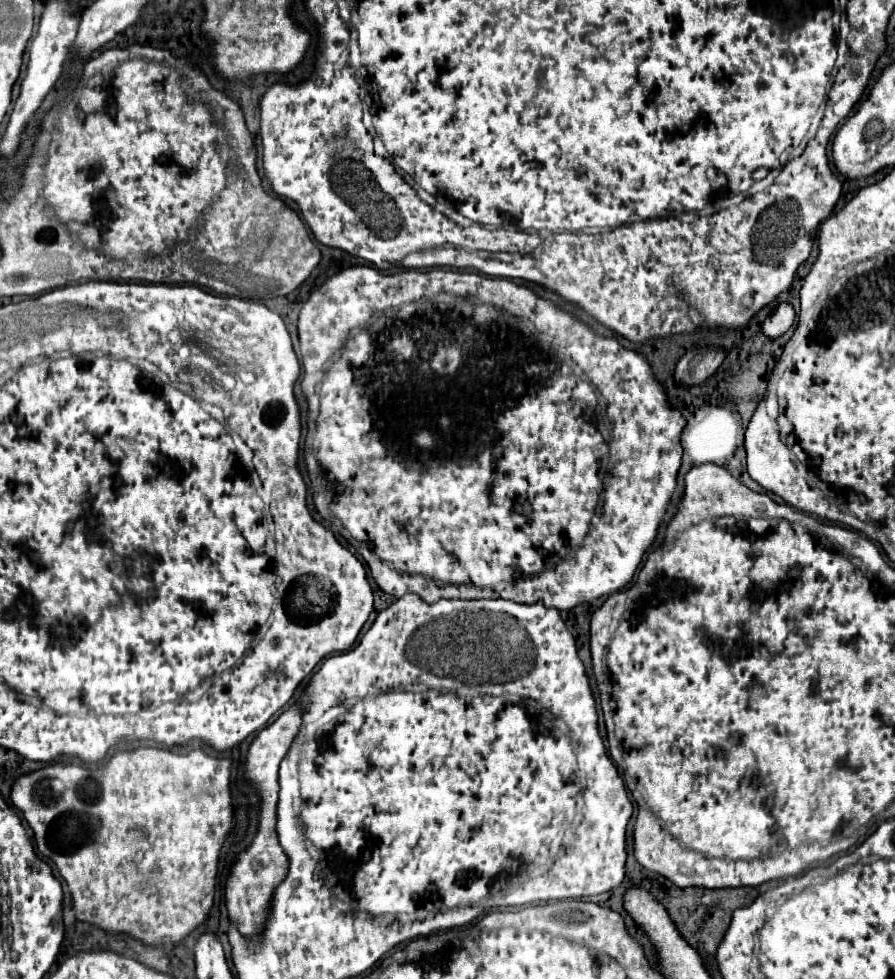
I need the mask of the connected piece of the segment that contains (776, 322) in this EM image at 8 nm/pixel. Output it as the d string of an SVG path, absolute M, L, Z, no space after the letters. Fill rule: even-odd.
M778 304L772 310L772 314L764 320L762 332L770 340L776 340L776 338L780 338L782 334L786 334L790 330L792 322L794 322L794 308L790 304Z

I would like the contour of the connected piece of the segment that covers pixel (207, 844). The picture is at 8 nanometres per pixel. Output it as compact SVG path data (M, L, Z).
M138 746L134 750L114 750L110 760L94 766L82 766L82 764L52 764L44 766L40 770L34 770L30 774L20 774L12 782L10 790L10 800L16 806L28 826L34 830L36 846L42 856L50 858L58 870L60 876L66 880L66 886L72 896L72 908L76 914L76 920L88 922L106 934L126 934L142 944L150 946L160 946L160 944L180 944L188 934L192 934L200 924L204 924L212 912L214 904L214 892L216 892L216 876L218 876L218 858L220 858L220 848L228 840L228 836L234 832L234 796L230 792L230 770L232 770L232 760L230 758L214 758L204 748L186 748L186 750L162 750L162 748L146 748Z

